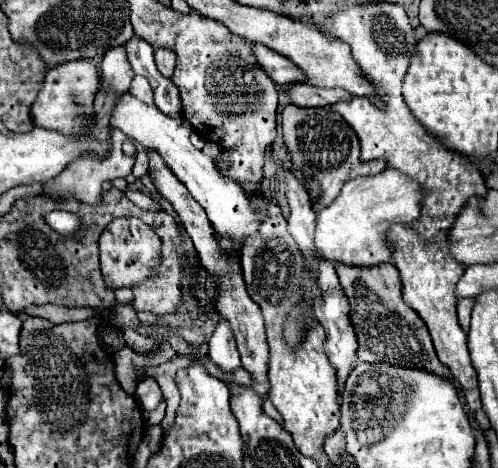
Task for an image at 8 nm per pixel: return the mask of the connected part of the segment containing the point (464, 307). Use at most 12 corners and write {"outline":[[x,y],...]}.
{"outline":[[459,299],[457,317],[465,333],[469,331],[473,299]]}

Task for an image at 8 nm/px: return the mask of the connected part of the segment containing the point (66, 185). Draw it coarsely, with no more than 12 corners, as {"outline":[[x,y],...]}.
{"outline":[[109,127],[105,157],[83,155],[43,185],[57,201],[103,203],[103,183],[131,175],[133,143]]}

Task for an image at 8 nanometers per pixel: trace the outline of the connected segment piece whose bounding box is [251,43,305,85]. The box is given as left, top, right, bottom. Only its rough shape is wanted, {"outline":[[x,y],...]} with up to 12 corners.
{"outline":[[251,43],[255,59],[279,83],[305,81],[283,55]]}

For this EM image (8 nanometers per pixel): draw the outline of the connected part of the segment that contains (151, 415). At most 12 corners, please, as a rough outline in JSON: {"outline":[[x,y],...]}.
{"outline":[[165,399],[155,411],[143,413],[151,425],[161,423],[165,417]]}

